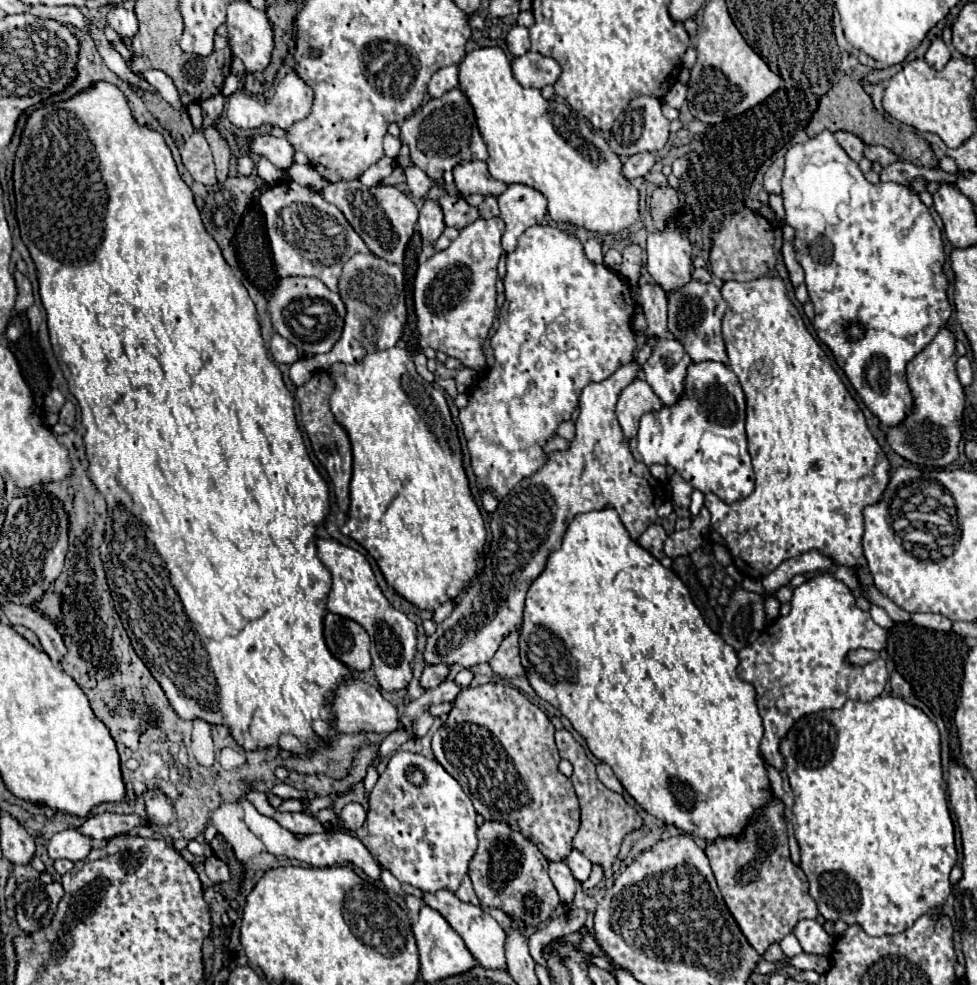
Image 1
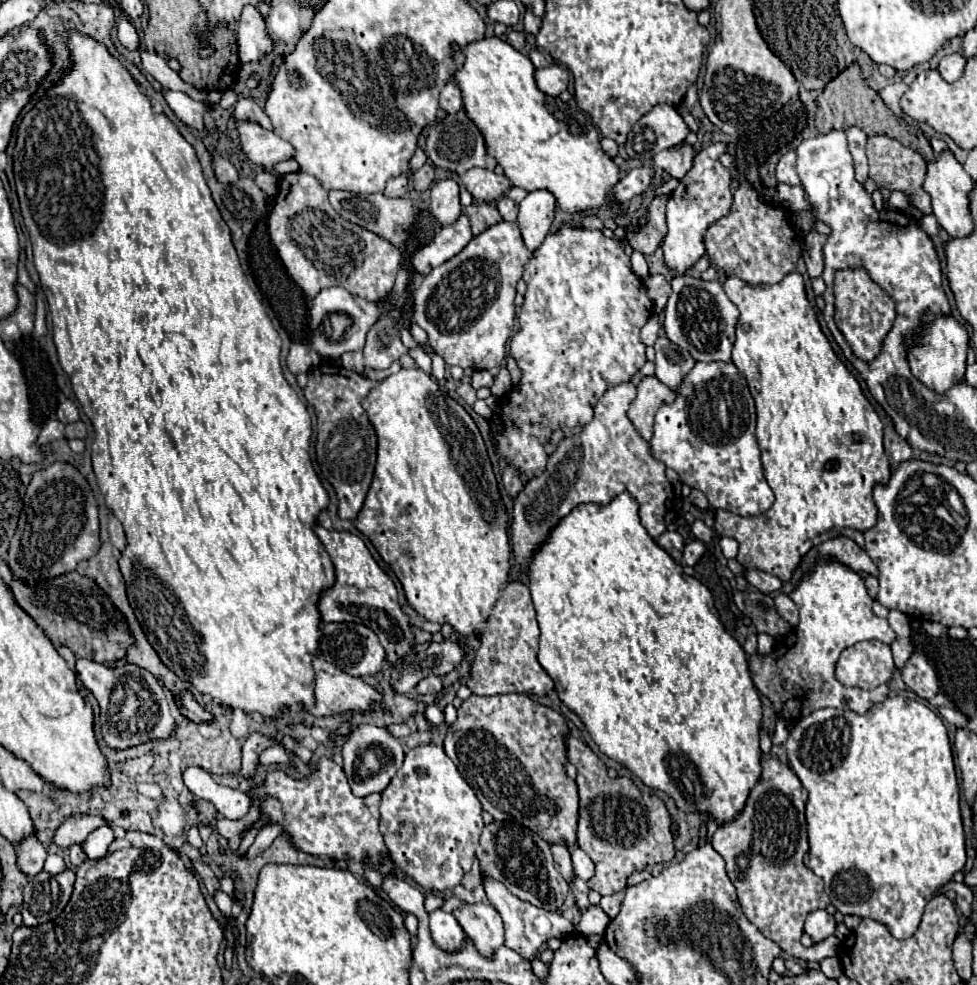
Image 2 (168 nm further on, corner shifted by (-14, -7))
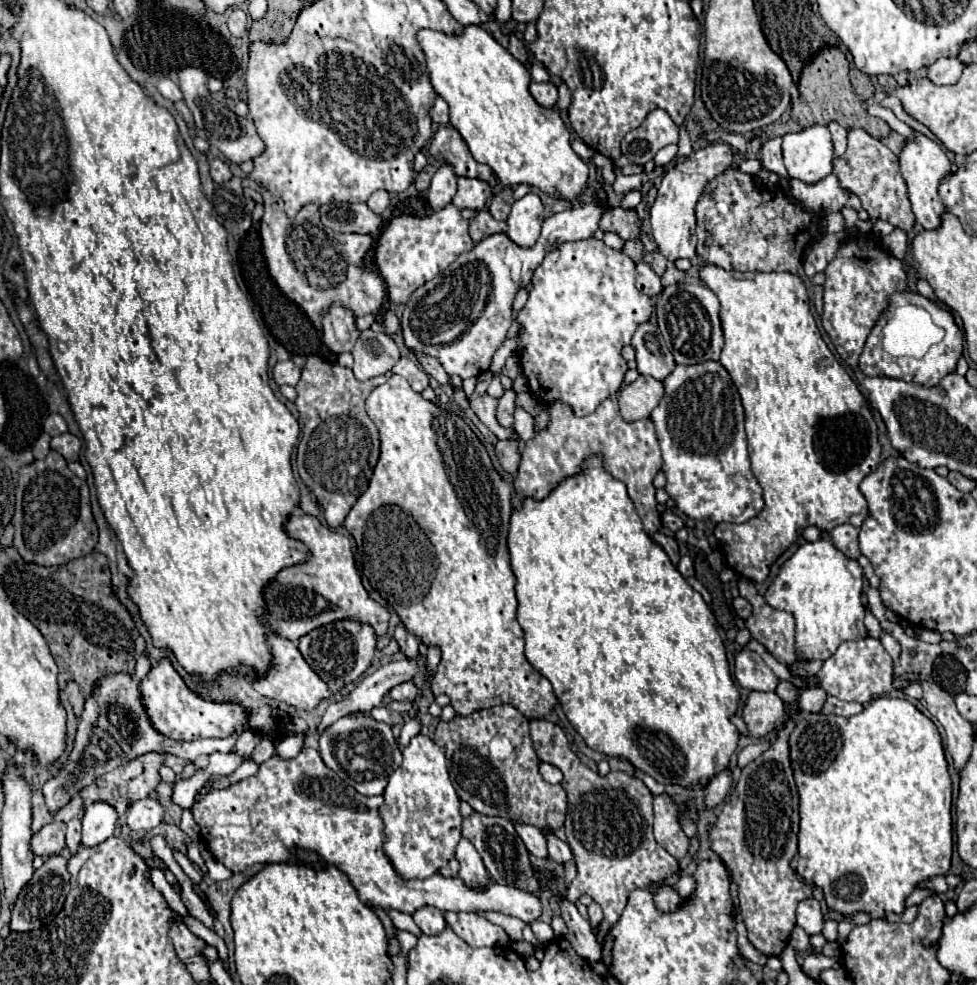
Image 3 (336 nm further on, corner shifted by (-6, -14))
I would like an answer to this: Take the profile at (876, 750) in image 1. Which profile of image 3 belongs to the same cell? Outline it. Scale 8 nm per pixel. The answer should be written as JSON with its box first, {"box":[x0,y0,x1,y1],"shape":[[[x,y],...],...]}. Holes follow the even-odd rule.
{"box":[790,696,952,918],"shape":[[[880,696],[864,706],[860,714],[850,718],[834,716],[834,714],[802,714],[796,720],[796,726],[790,736],[790,752],[792,752],[792,768],[794,778],[800,794],[800,832],[798,832],[798,866],[796,872],[822,888],[824,900],[828,908],[844,914],[854,916],[856,912],[868,912],[872,918],[884,918],[886,912],[904,912],[906,896],[916,888],[918,882],[946,874],[950,870],[950,856],[952,856],[952,784],[948,774],[948,762],[944,758],[942,740],[936,724],[924,716],[910,700],[906,698],[888,698]]]}

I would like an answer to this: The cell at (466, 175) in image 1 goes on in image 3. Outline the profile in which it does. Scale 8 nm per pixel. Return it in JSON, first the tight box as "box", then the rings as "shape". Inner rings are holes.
{"box":[452,178,492,210],"shape":[[[458,178],[458,192],[452,204],[458,208],[482,210],[490,196],[492,196],[492,188],[486,182],[474,178]]]}

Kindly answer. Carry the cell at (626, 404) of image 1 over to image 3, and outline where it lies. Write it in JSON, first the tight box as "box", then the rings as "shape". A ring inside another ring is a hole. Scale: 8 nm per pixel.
{"box":[618,374,664,422],"shape":[[[640,374],[632,384],[622,386],[618,392],[620,416],[628,422],[648,418],[654,406],[658,406],[662,394],[664,388],[660,380]]]}

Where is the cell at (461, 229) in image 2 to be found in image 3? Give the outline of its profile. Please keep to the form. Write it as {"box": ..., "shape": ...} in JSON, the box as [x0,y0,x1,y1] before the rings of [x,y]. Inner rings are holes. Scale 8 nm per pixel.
{"box":[374,204,474,306],"shape":[[[448,204],[442,210],[424,216],[420,222],[418,216],[412,214],[400,214],[392,218],[378,238],[374,250],[374,268],[376,272],[380,272],[386,284],[390,304],[398,306],[404,304],[418,286],[436,278],[462,252],[468,252],[472,248],[474,240],[470,238],[468,232],[468,220],[462,218],[460,210],[454,204]]]}

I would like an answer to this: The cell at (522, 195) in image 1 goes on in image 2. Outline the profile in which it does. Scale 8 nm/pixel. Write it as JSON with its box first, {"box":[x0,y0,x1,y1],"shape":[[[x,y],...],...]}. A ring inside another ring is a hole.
{"box":[518,191,556,251],"shape":[[[532,191],[520,201],[518,227],[524,245],[534,251],[540,247],[542,239],[548,235],[554,221],[556,199],[550,191]]]}

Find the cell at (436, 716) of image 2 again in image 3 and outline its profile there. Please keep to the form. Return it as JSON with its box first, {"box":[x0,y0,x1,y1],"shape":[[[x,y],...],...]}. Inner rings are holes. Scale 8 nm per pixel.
{"box":[398,718,422,746],"shape":[[[418,718],[408,720],[408,722],[402,726],[402,732],[400,732],[398,744],[400,744],[400,746],[406,746],[406,744],[410,742],[410,738],[412,738],[414,734],[418,734],[420,730],[422,730],[422,724],[420,724],[420,720],[418,720]]]}

